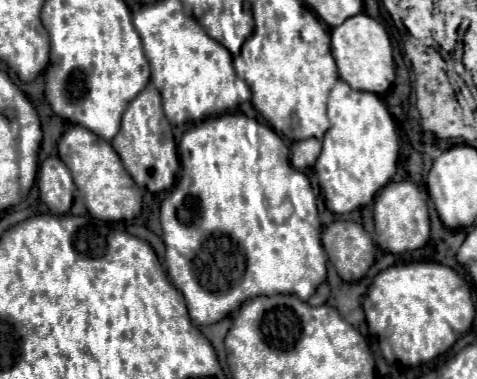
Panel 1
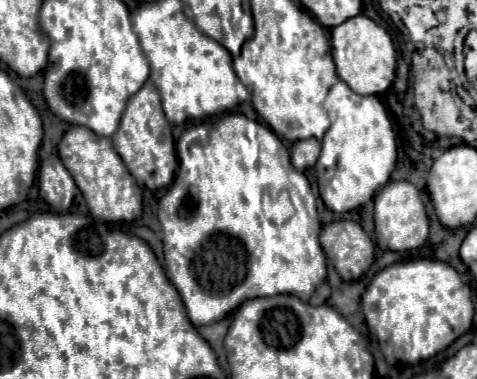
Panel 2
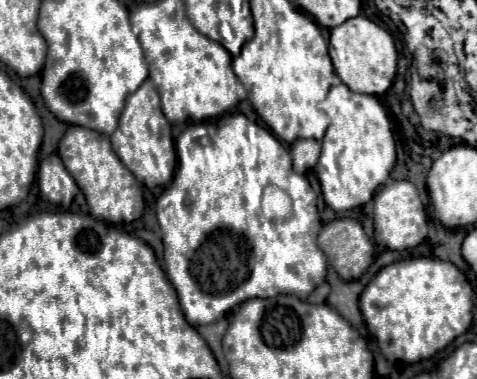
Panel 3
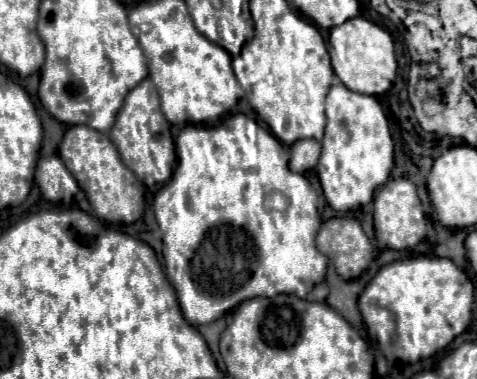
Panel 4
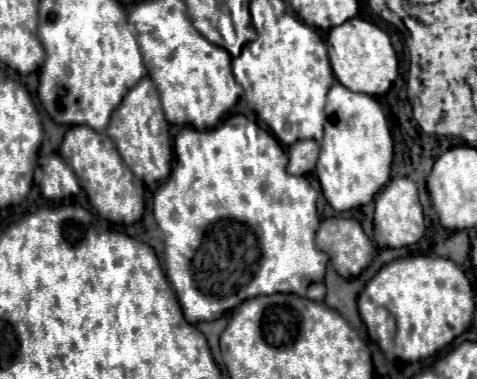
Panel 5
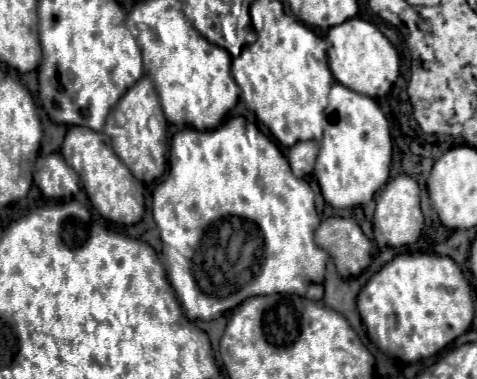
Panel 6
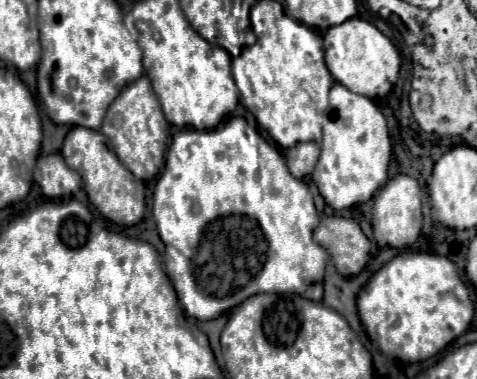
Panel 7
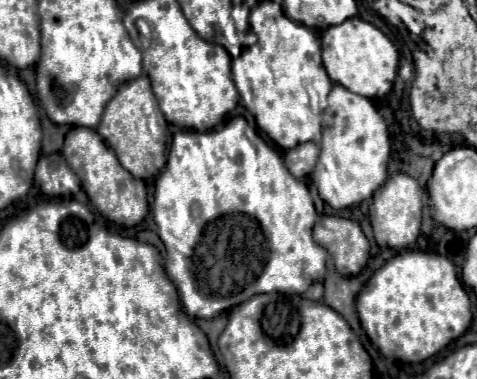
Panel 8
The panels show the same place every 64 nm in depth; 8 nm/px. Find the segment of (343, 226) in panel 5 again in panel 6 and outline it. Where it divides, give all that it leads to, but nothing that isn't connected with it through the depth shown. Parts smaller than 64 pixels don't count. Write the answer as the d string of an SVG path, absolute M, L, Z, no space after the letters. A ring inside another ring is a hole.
M338 216L324 218L322 224L316 230L316 244L320 248L324 248L332 256L338 274L344 276L344 278L358 276L370 264L372 242L364 236L364 232L360 230L360 226L352 218L338 218Z

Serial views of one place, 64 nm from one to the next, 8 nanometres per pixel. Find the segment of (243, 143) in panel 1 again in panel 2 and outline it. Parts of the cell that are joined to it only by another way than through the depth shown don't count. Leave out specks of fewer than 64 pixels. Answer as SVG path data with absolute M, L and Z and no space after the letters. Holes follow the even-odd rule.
M224 114L218 118L220 120L216 120L216 122L202 122L198 126L192 126L180 136L180 140L176 144L176 152L180 158L180 170L178 170L178 176L176 176L174 184L170 186L168 194L158 204L158 220L162 224L162 234L164 234L166 274L168 274L170 282L176 286L176 290L180 292L180 296L186 304L188 318L194 326L204 326L204 324L222 320L226 314L230 314L234 308L238 308L240 302L244 302L248 298L294 294L300 300L308 302L308 298L316 290L316 286L326 280L326 256L318 242L318 234L320 234L322 226L320 226L317 213L317 197L312 192L308 178L302 172L296 172L296 168L292 168L286 146L270 128L262 126L256 120L246 118L244 114Z

